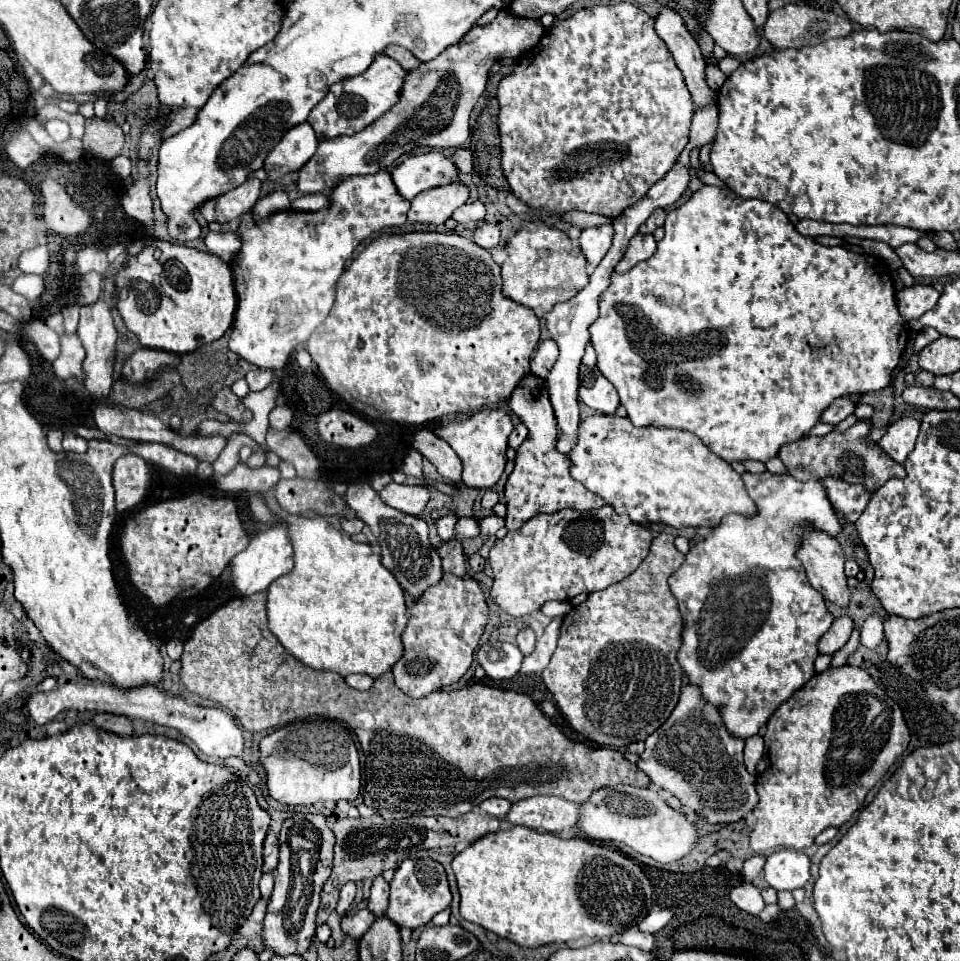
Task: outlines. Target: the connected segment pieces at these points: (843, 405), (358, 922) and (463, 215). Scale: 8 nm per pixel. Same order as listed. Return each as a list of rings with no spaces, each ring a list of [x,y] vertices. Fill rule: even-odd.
[[[835,399],[823,413],[821,413],[821,423],[827,423],[827,425],[837,425],[841,423],[845,417],[853,415],[853,409],[855,405],[849,401],[849,399]]]
[[[361,909],[355,915],[347,915],[345,919],[341,919],[341,929],[347,937],[359,941],[365,935],[365,931],[371,927],[371,923],[373,923],[373,915],[367,909]]]
[[[481,201],[475,203],[465,203],[453,213],[453,219],[457,223],[479,223],[485,219],[485,205]]]

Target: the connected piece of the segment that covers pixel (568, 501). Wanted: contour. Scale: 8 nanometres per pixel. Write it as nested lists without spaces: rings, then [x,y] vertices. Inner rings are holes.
[[[527,375],[513,395],[509,397],[509,405],[513,413],[525,423],[529,429],[527,439],[517,449],[515,457],[515,469],[509,475],[505,483],[505,501],[507,501],[507,517],[505,525],[509,531],[519,529],[527,519],[531,519],[537,513],[557,513],[565,507],[589,511],[599,509],[605,505],[605,501],[599,495],[593,495],[583,483],[577,483],[569,473],[569,457],[565,453],[559,453],[557,443],[557,419],[553,413],[553,407],[549,403],[549,395],[545,391],[545,381]]]

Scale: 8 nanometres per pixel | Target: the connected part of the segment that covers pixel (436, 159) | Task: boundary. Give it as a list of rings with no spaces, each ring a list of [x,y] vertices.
[[[429,151],[405,159],[393,169],[393,181],[397,191],[409,201],[421,191],[449,183],[461,183],[457,165],[439,151]]]

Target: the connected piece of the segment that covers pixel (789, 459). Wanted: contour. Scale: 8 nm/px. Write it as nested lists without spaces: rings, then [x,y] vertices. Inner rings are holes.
[[[857,421],[853,427],[849,427],[843,433],[833,431],[825,437],[803,437],[799,441],[783,445],[779,451],[779,457],[787,465],[789,473],[799,481],[831,475],[831,477],[839,477],[847,483],[861,483],[867,487],[869,493],[873,493],[891,477],[903,479],[905,469],[903,469],[903,465],[889,459],[889,455],[883,453],[877,445],[867,443],[869,429],[871,429],[869,421]],[[817,473],[819,473],[819,477],[817,477]]]

